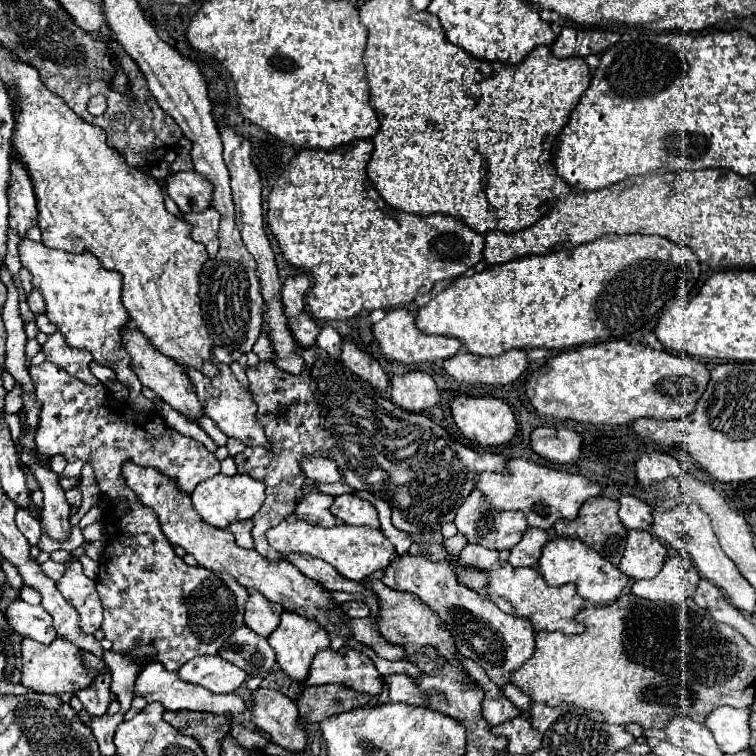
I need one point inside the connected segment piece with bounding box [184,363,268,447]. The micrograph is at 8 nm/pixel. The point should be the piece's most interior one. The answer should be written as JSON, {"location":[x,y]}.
{"location":[223,399]}

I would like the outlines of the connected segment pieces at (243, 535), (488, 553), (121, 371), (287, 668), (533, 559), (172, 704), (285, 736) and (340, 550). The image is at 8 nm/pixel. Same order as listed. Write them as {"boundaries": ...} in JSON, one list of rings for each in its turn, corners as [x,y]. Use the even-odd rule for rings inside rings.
{"boundaries":[[[[234,521],[228,525],[230,533],[236,537],[236,543],[240,547],[246,547],[246,549],[252,549],[254,543],[252,543],[252,535],[250,535],[250,529],[252,529],[252,521]]],[[[466,545],[460,553],[460,567],[474,567],[478,571],[492,569],[498,563],[498,553],[480,545]]],[[[26,237],[20,239],[18,245],[20,263],[32,275],[32,285],[38,289],[46,301],[46,315],[56,325],[56,329],[64,335],[70,347],[80,347],[92,351],[92,357],[100,365],[114,365],[118,381],[128,387],[130,397],[128,403],[136,415],[148,415],[154,411],[154,403],[142,395],[140,379],[130,371],[130,355],[122,347],[120,329],[128,321],[128,311],[120,301],[122,279],[118,271],[104,269],[98,259],[90,251],[68,253],[62,249],[50,249],[44,243],[30,241]]],[[[284,611],[284,613],[282,613],[282,619],[280,619],[280,625],[278,625],[276,631],[268,637],[268,643],[270,643],[270,647],[274,649],[276,661],[278,661],[278,665],[282,667],[282,671],[284,671],[288,677],[292,677],[294,681],[304,683],[304,679],[308,677],[310,663],[312,663],[314,655],[316,655],[318,651],[330,647],[330,637],[328,637],[328,633],[326,633],[326,629],[322,629],[316,621],[310,621],[310,619],[300,617],[300,615],[296,615],[296,613]]],[[[528,527],[528,531],[522,535],[522,541],[510,549],[508,561],[516,567],[538,567],[542,549],[548,541],[550,541],[550,537],[544,529]]],[[[144,661],[140,665],[140,671],[138,671],[138,677],[134,681],[134,691],[132,693],[144,697],[148,703],[160,701],[166,709],[174,709],[174,711],[192,709],[192,711],[212,711],[212,713],[226,713],[226,715],[230,713],[230,715],[234,715],[234,713],[240,713],[240,711],[246,709],[246,703],[240,697],[236,697],[232,693],[214,695],[214,693],[210,693],[208,689],[204,689],[200,685],[186,683],[176,673],[166,671],[158,661]]],[[[256,689],[250,711],[252,723],[266,731],[274,743],[292,751],[304,749],[306,731],[298,723],[298,711],[292,699],[274,689]]],[[[300,519],[294,521],[284,521],[276,527],[270,527],[266,531],[268,543],[280,551],[280,553],[306,553],[310,557],[322,559],[330,563],[338,573],[352,581],[362,581],[370,573],[384,569],[390,563],[390,557],[394,555],[394,545],[388,541],[388,537],[382,533],[382,529],[372,529],[372,527],[356,527],[356,525],[346,525],[340,523],[338,527],[324,529],[316,525],[308,525]]]]}

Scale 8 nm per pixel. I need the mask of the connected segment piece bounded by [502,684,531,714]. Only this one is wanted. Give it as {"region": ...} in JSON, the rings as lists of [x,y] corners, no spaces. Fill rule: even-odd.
{"region":[[[507,684],[502,689],[504,696],[516,706],[521,713],[527,714],[529,712],[531,700],[522,693],[518,687],[514,687],[512,684]]]}

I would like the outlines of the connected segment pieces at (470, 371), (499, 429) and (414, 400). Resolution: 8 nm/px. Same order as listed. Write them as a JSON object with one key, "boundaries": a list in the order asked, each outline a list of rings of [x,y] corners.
{"boundaries":[[[[522,349],[506,351],[498,357],[480,357],[466,351],[456,353],[444,361],[444,369],[456,381],[484,383],[484,385],[506,385],[518,379],[528,367]]],[[[456,397],[450,409],[464,437],[482,447],[506,445],[518,431],[512,409],[496,397]]],[[[422,371],[394,375],[390,379],[390,393],[392,403],[412,413],[432,409],[440,403],[440,389],[436,387],[434,379]]]]}

